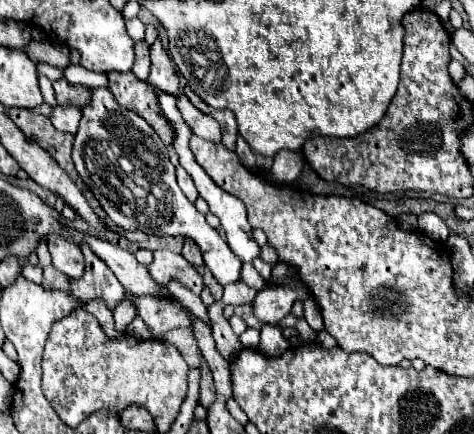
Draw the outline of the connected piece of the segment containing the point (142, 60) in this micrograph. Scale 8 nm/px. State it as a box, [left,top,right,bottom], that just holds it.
[132,40,150,80]

